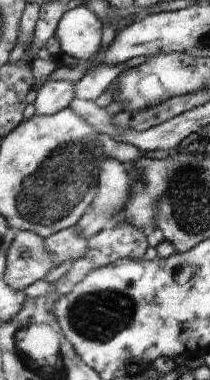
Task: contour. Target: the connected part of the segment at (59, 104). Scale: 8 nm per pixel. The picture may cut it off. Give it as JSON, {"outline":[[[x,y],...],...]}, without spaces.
{"outline":[[[65,80],[45,81],[37,90],[34,101],[35,115],[51,116],[69,107],[75,98],[75,85]]]}

